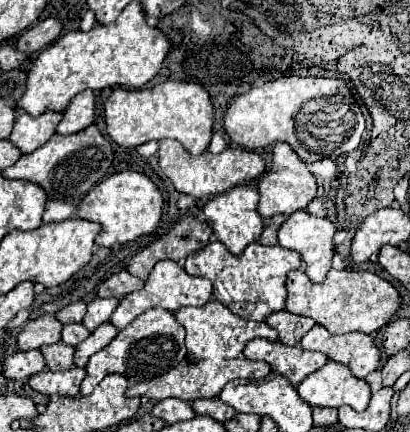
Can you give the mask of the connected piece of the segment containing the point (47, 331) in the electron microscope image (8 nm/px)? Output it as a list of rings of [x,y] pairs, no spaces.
[[[43,315],[37,317],[35,321],[29,321],[19,337],[17,337],[17,347],[19,351],[29,351],[29,349],[39,349],[41,345],[51,345],[61,341],[61,329],[63,325],[53,319],[53,315]]]

